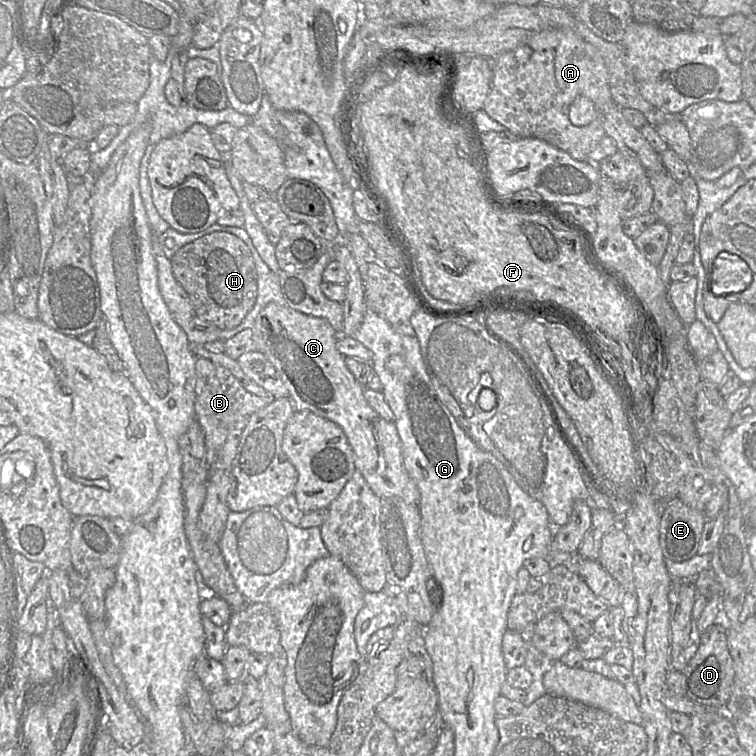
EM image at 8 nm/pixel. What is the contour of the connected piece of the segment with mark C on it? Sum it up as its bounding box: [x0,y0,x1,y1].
[251,303,420,505]

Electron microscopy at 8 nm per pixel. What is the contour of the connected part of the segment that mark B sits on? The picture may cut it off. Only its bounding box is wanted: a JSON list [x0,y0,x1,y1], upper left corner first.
[195,358,267,472]

